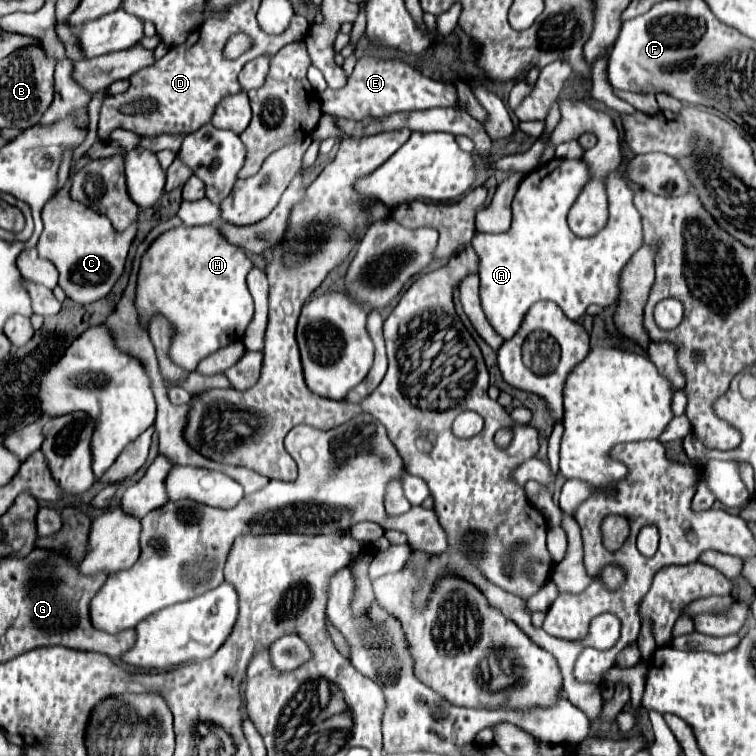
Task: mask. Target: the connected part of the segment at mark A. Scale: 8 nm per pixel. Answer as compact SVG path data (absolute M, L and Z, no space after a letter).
M551 159L549 163L545 163L535 173L531 173L521 181L519 191L513 199L513 223L509 231L499 235L478 231L475 233L471 245L475 247L475 251L479 251L479 257L481 257L481 263L479 263L481 305L487 319L503 339L511 339L517 333L529 307L537 301L557 303L561 311L573 321L577 321L585 313L585 309L593 303L601 307L609 307L617 301L619 271L623 271L627 259L641 247L641 239L643 239L641 215L633 205L633 191L629 183L621 177L619 171L615 171L607 179L611 215L605 229L589 239L577 237L567 225L567 211L575 203L587 179L589 179L589 171L581 159Z

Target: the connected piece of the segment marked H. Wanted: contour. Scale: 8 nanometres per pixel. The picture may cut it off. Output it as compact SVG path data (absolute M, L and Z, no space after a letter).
M181 225L181 227L169 229L169 231L165 231L163 235L159 235L159 237L151 243L151 247L143 253L143 257L141 257L141 267L139 267L137 287L135 287L135 309L137 309L137 313L139 313L139 321L141 321L143 325L147 325L155 315L165 317L165 319L175 327L173 345L171 345L171 351L169 351L173 363L175 363L175 365L181 365L181 367L187 369L187 371L195 371L197 363L199 363L203 357L211 355L211 353L217 351L219 347L225 347L225 345L229 345L229 343L233 343L233 341L239 341L241 335L243 335L243 331L245 331L245 327L247 327L247 323L251 321L251 315L253 315L253 299L251 299L251 293L249 293L249 289L247 289L247 283L245 283L245 277L247 277L247 273L249 273L251 269L253 269L253 263L249 261L249 257L245 255L245 251L239 249L237 245L229 243L229 241L225 239L225 235L219 231L217 225L201 225L201 227L185 227L185 225Z

